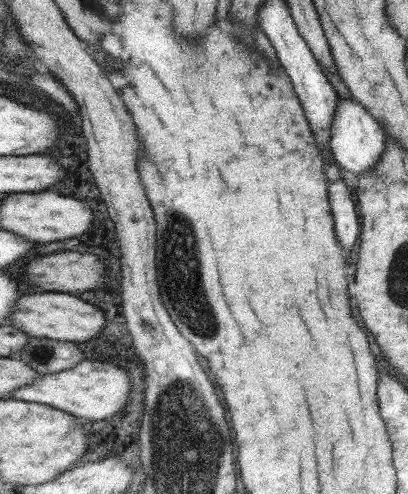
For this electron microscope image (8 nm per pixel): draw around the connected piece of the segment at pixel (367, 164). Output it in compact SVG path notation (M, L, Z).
M338 96L338 104L329 126L329 150L335 162L343 170L353 172L356 176L369 174L385 150L383 127L359 103L353 100L340 100Z

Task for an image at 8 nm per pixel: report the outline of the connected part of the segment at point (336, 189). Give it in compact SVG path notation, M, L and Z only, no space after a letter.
M342 180L329 182L329 204L333 218L334 233L340 239L343 250L351 250L351 246L358 241L359 218L355 214L355 204L351 200L351 193Z

